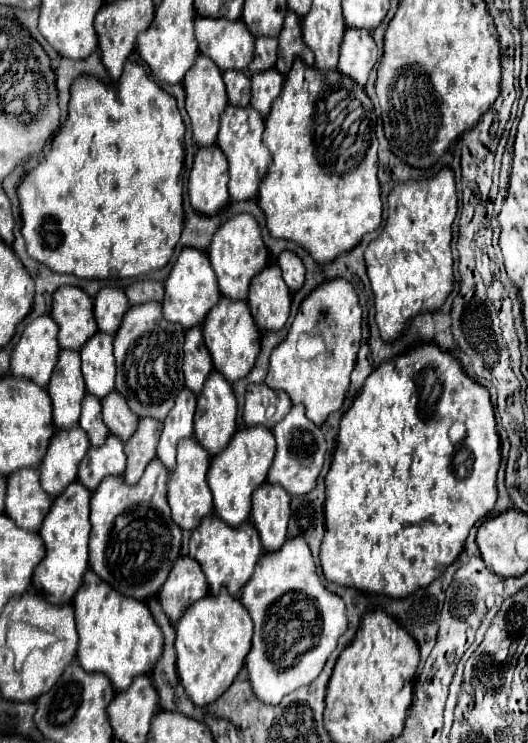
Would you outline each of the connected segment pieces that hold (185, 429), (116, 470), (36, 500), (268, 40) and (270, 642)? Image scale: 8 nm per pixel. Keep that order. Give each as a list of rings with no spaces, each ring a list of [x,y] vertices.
[[[182,389],[176,395],[174,407],[170,409],[158,443],[158,459],[168,469],[176,467],[176,445],[192,435],[192,417],[196,409],[196,395],[190,389]]]
[[[110,435],[102,447],[90,447],[90,455],[82,461],[78,481],[94,491],[106,475],[122,475],[126,467],[124,443]]]
[[[38,469],[16,471],[8,477],[6,515],[22,529],[38,531],[46,511],[52,505],[52,497],[42,489]]]
[[[258,37],[256,39],[256,51],[254,51],[254,59],[248,67],[248,73],[258,73],[258,71],[266,71],[274,67],[274,59],[276,59],[276,47],[278,47],[278,39],[276,37]]]
[[[304,537],[288,539],[282,551],[262,555],[240,601],[254,621],[246,669],[256,697],[268,705],[278,705],[292,691],[310,685],[348,627],[344,601],[322,585]]]

